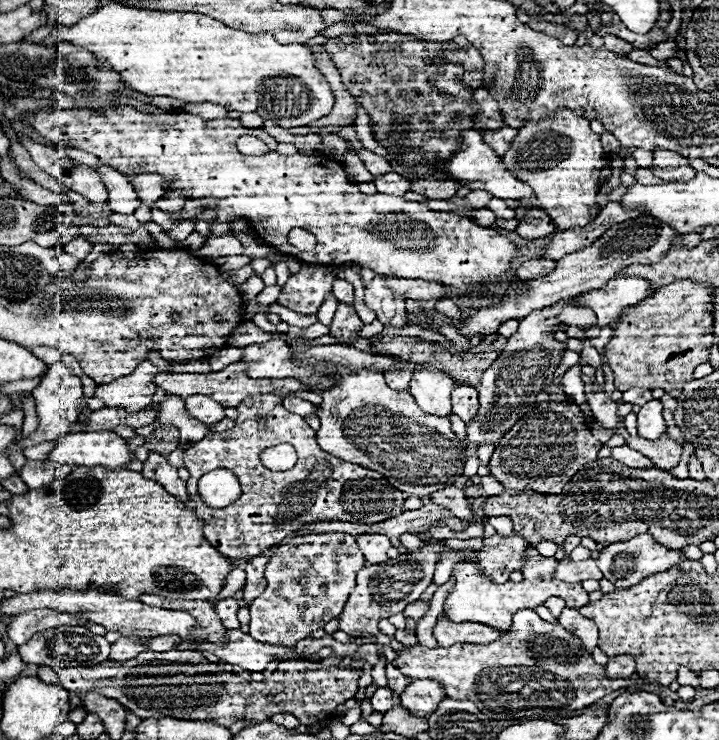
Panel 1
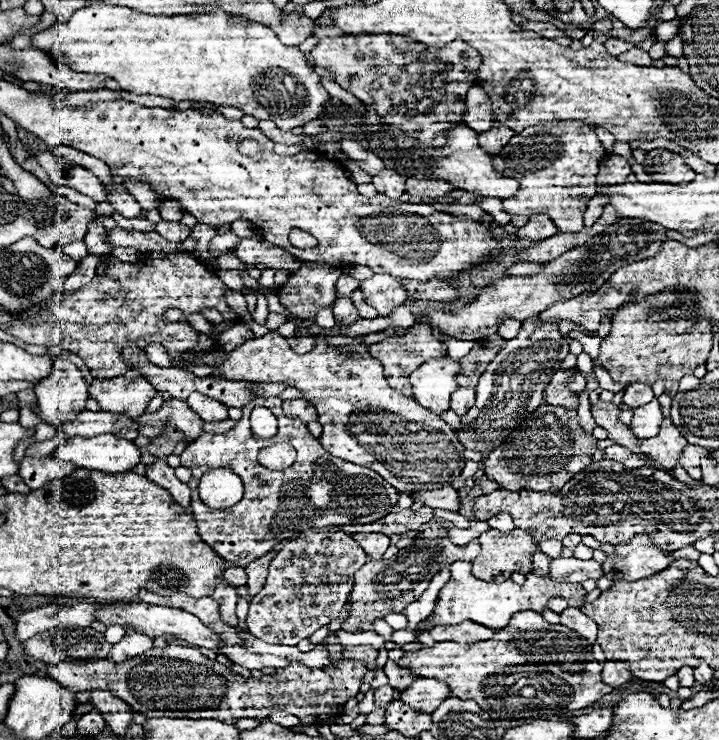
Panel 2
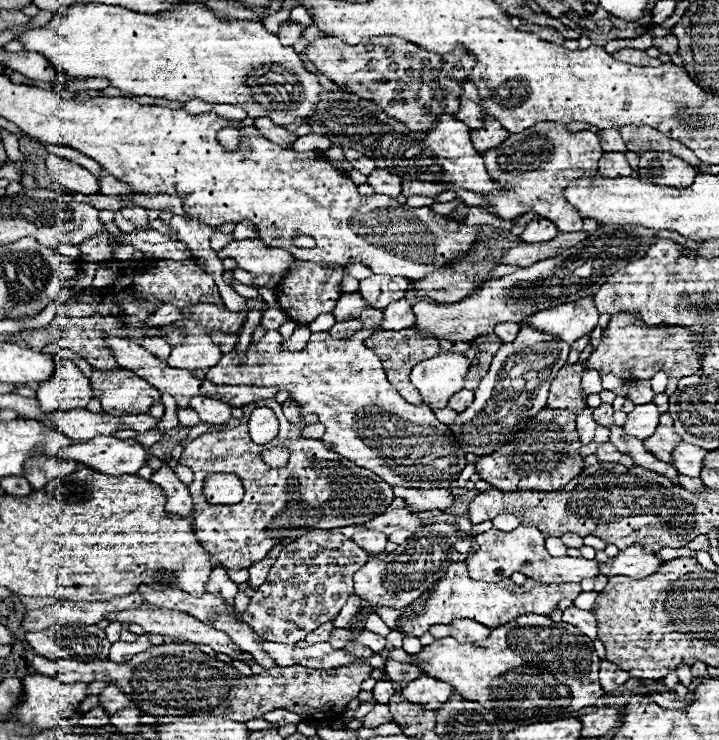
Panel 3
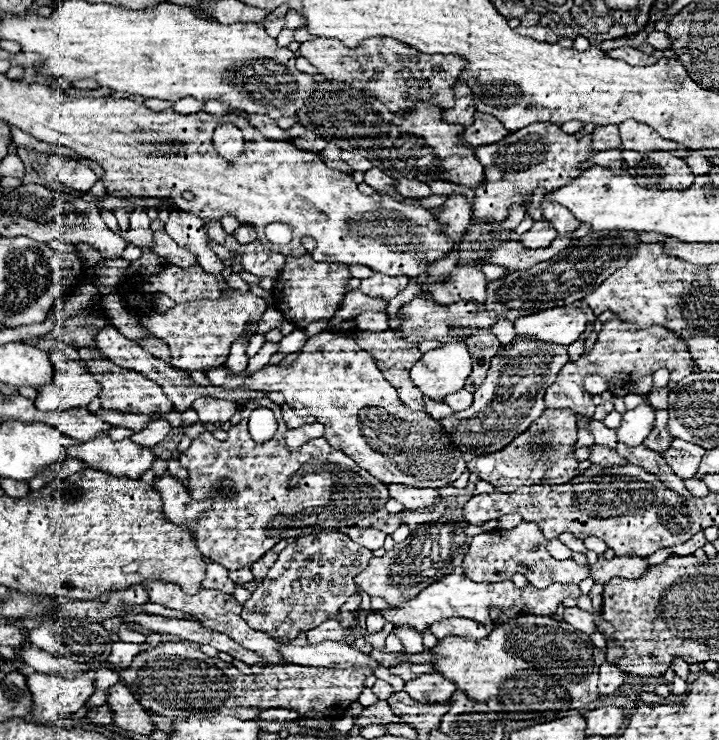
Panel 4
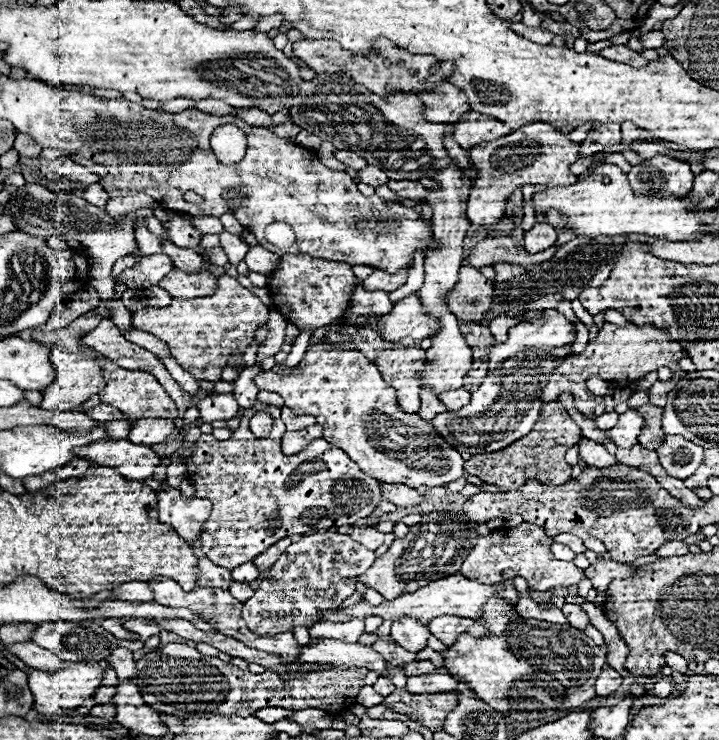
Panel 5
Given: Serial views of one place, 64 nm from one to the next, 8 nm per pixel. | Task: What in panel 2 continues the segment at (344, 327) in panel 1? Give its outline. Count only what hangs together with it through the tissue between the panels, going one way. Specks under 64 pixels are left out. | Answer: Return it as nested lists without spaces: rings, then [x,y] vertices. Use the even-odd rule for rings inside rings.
[[[338,298],[334,302],[334,318],[336,318],[336,326],[344,328],[350,326],[354,322],[360,320],[356,306],[352,304],[352,298]]]

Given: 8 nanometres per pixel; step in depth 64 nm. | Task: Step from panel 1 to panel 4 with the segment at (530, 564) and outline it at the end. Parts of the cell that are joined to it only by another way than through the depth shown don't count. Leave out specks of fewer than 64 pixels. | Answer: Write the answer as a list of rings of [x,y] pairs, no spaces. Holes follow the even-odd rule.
[[[456,566],[448,576],[442,580],[430,584],[424,588],[416,598],[404,602],[402,606],[396,606],[388,612],[378,612],[394,626],[412,626],[416,632],[428,630],[434,622],[446,620],[446,618],[470,618],[480,624],[504,624],[508,620],[514,620],[520,614],[538,614],[538,616],[552,616],[558,608],[558,604],[564,598],[578,598],[582,592],[578,584],[554,583],[548,588],[532,588],[530,584],[526,588],[516,588],[510,580],[486,584],[486,582],[472,582],[464,576],[464,568]],[[490,608],[498,608],[502,614],[498,620],[490,618]]]

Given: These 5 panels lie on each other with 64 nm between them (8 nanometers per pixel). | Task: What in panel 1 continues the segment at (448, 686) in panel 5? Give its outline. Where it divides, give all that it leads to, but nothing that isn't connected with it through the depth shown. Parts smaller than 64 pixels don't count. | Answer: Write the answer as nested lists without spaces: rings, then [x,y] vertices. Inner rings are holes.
[[[414,680],[400,694],[400,706],[408,708],[408,712],[412,712],[412,716],[428,718],[438,708],[438,702],[442,698],[444,698],[444,690],[438,682]]]

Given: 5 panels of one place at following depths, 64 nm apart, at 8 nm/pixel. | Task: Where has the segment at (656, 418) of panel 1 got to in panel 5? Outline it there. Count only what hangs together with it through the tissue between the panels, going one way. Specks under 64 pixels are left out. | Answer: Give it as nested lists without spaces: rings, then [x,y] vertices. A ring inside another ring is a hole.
[[[628,410],[620,414],[618,424],[608,430],[608,436],[616,442],[618,448],[632,448],[638,444],[642,428],[644,428],[644,416],[640,416],[640,412],[636,410]]]

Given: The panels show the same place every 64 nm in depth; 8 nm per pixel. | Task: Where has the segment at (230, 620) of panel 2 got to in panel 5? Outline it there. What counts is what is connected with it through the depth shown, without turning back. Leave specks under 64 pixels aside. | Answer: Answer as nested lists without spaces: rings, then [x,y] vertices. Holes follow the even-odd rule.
[[[200,558],[200,576],[198,576],[196,584],[202,588],[224,588],[224,590],[228,590],[232,584],[230,570],[216,566],[208,558]]]

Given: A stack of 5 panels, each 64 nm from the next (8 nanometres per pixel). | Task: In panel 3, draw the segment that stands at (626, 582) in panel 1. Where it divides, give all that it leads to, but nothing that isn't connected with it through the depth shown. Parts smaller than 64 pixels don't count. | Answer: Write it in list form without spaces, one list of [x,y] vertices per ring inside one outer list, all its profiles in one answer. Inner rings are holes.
[[[632,544],[626,550],[622,550],[618,556],[610,558],[606,564],[600,564],[600,574],[602,576],[627,576],[628,578],[642,579],[656,572],[664,560],[656,556],[656,552],[648,552],[640,548],[640,544]]]

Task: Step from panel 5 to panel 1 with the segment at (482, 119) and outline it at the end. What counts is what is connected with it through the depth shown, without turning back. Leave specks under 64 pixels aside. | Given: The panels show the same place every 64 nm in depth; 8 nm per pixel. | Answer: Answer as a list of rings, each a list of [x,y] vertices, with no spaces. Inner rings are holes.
[[[504,126],[502,130],[484,132],[484,142],[490,144],[498,152],[498,156],[504,156],[504,152],[508,152],[508,148],[512,146],[512,140],[516,140],[516,136],[518,136],[518,130]]]

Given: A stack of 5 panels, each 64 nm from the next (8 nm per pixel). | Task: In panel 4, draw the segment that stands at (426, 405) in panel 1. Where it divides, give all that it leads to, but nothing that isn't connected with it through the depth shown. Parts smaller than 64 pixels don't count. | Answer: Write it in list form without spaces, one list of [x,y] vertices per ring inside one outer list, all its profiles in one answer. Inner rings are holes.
[[[452,340],[444,342],[442,348],[426,352],[410,370],[410,378],[424,396],[444,402],[444,396],[464,388],[470,370],[470,352],[466,342]]]

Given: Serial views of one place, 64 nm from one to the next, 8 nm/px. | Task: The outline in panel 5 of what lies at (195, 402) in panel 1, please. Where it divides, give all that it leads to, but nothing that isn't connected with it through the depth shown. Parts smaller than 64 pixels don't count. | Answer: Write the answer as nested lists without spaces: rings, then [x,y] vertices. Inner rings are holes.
[[[210,394],[202,398],[198,404],[202,422],[214,422],[214,420],[230,420],[238,414],[240,406],[232,394]]]

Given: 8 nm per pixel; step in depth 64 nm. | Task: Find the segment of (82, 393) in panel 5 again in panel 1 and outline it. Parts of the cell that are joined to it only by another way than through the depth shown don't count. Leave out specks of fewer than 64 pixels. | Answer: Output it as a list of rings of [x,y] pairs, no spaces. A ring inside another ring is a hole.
[[[56,362],[54,366],[48,368],[48,372],[46,372],[44,380],[40,382],[40,386],[36,386],[32,390],[32,396],[34,396],[34,402],[36,402],[38,432],[44,436],[44,440],[52,442],[52,440],[68,434],[70,428],[78,420],[78,400],[84,396],[80,378],[74,376],[72,370],[68,366],[64,366],[64,362]]]

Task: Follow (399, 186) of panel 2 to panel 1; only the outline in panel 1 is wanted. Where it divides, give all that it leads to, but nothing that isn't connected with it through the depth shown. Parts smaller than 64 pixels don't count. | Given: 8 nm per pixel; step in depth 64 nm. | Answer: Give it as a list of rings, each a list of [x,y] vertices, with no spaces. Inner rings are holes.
[[[392,172],[392,174],[384,174],[384,176],[376,178],[374,184],[376,184],[376,188],[380,192],[394,194],[394,196],[404,196],[406,192],[410,192],[410,184],[412,182],[408,178],[404,178],[404,176],[400,176],[400,174]]]

